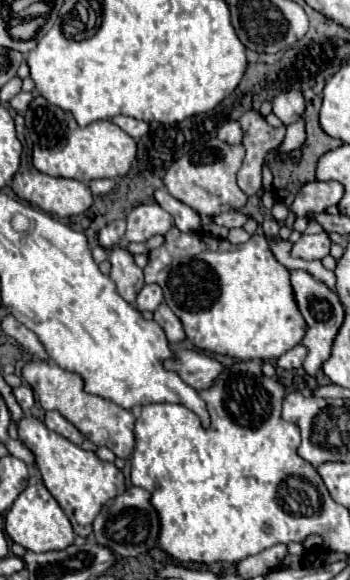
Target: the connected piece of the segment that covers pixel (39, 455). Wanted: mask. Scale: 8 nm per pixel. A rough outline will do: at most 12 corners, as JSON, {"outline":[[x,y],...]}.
{"outline":[[32,415],[16,425],[46,489],[88,537],[126,489],[114,463]]}

